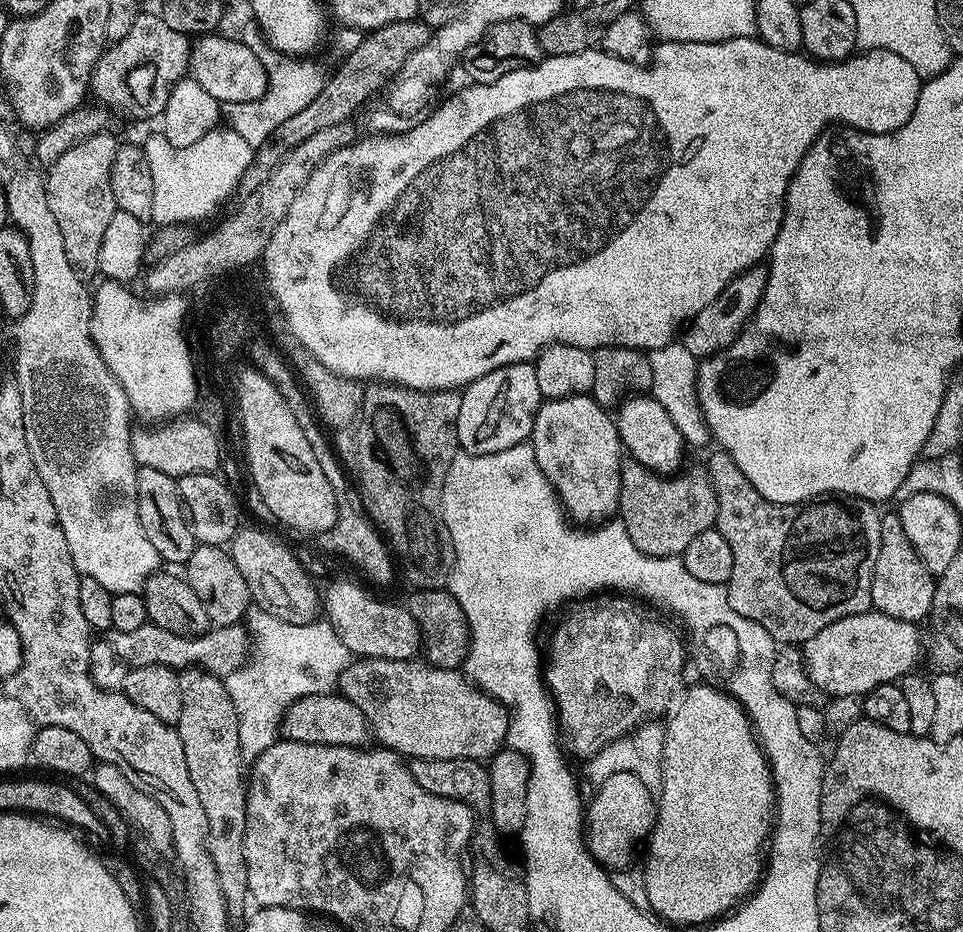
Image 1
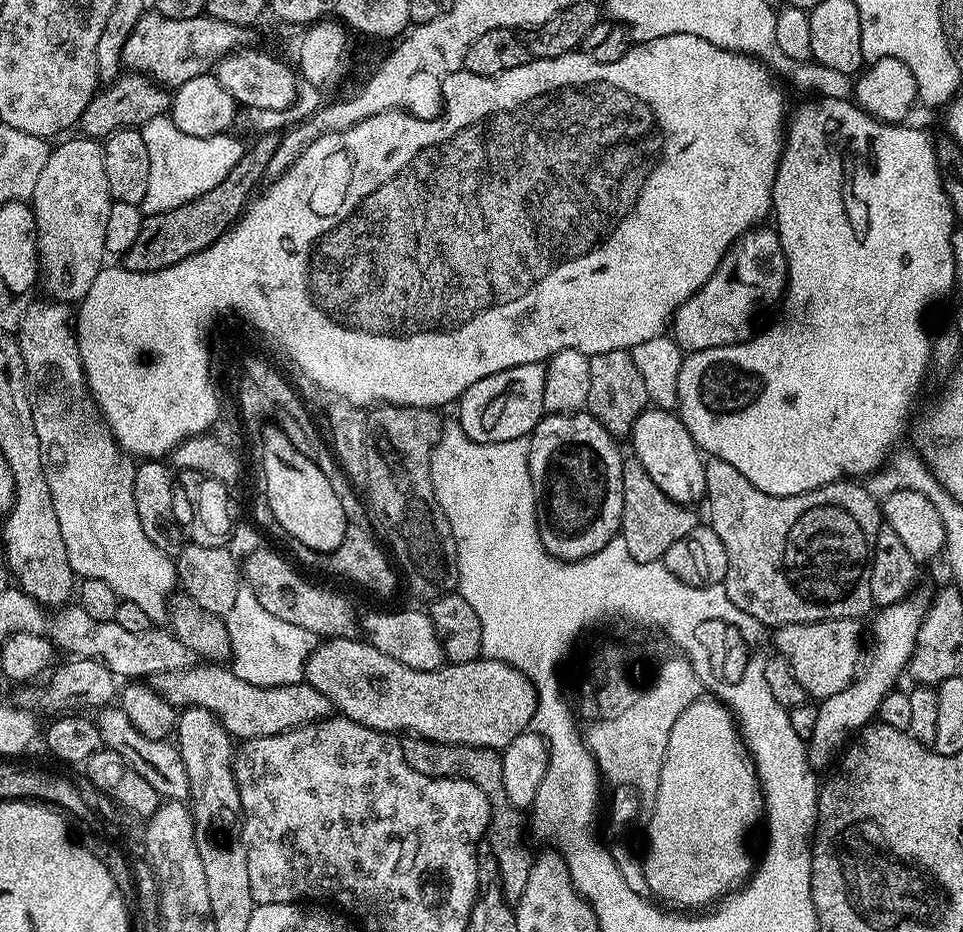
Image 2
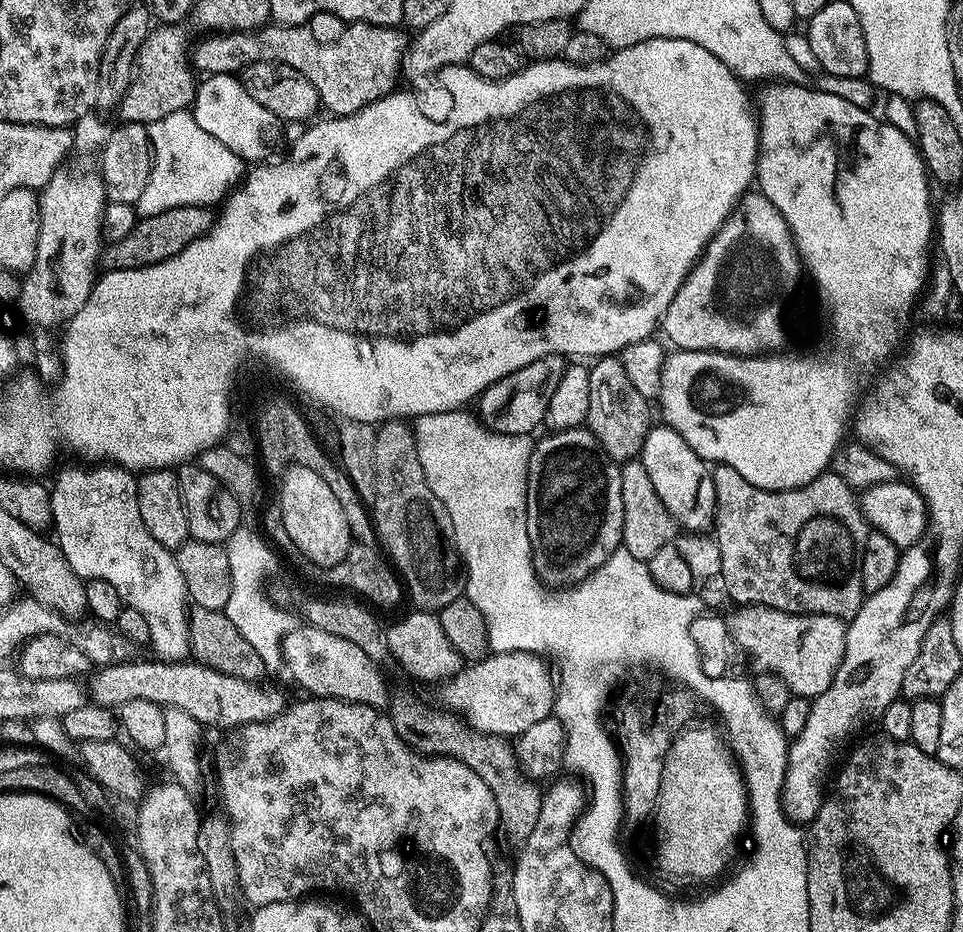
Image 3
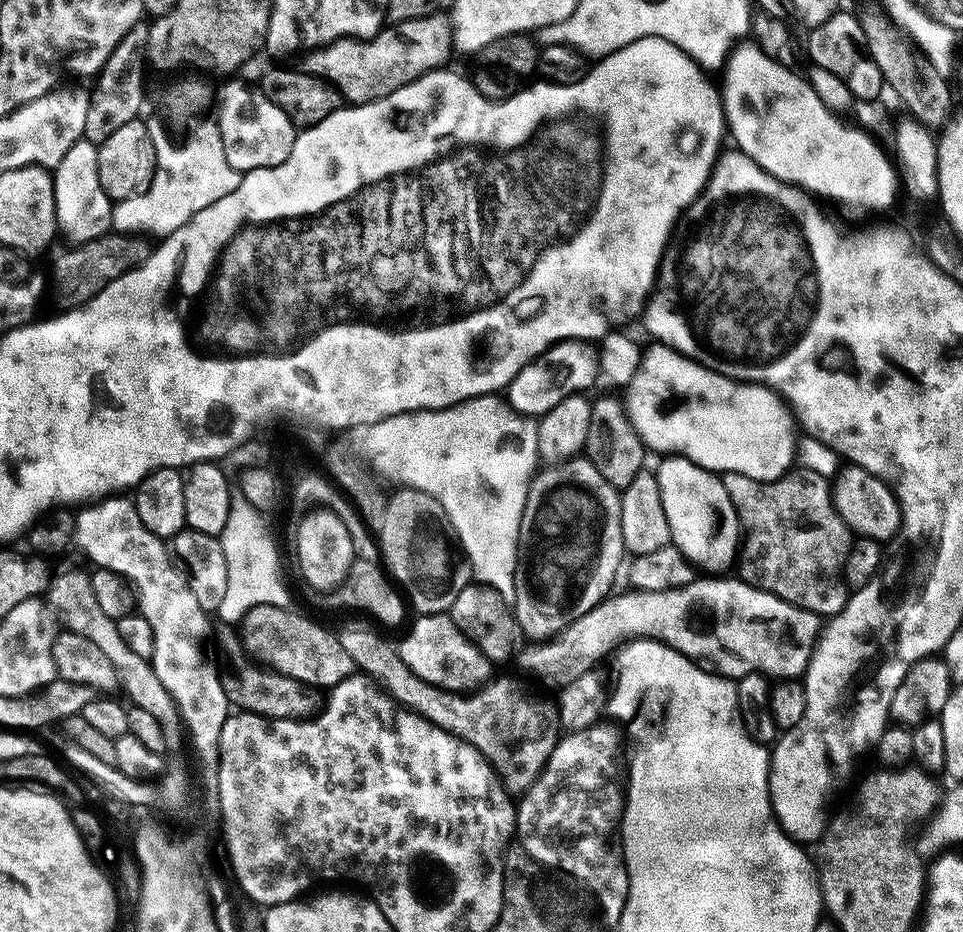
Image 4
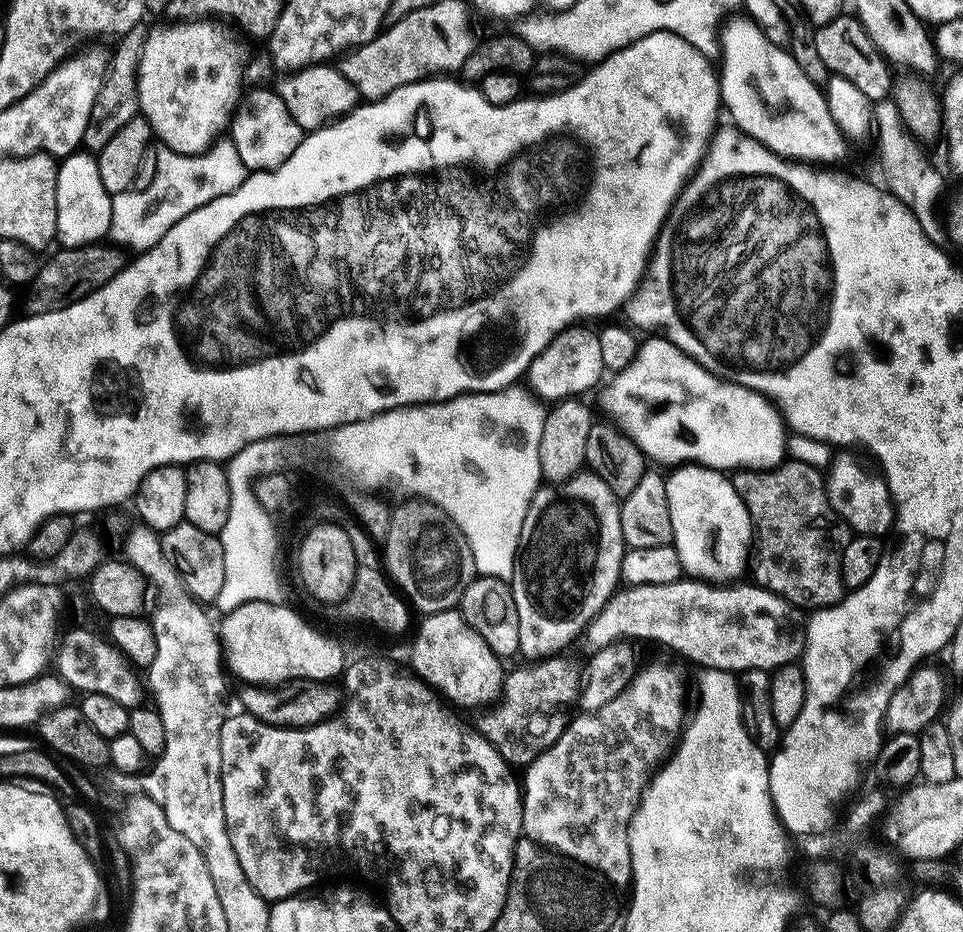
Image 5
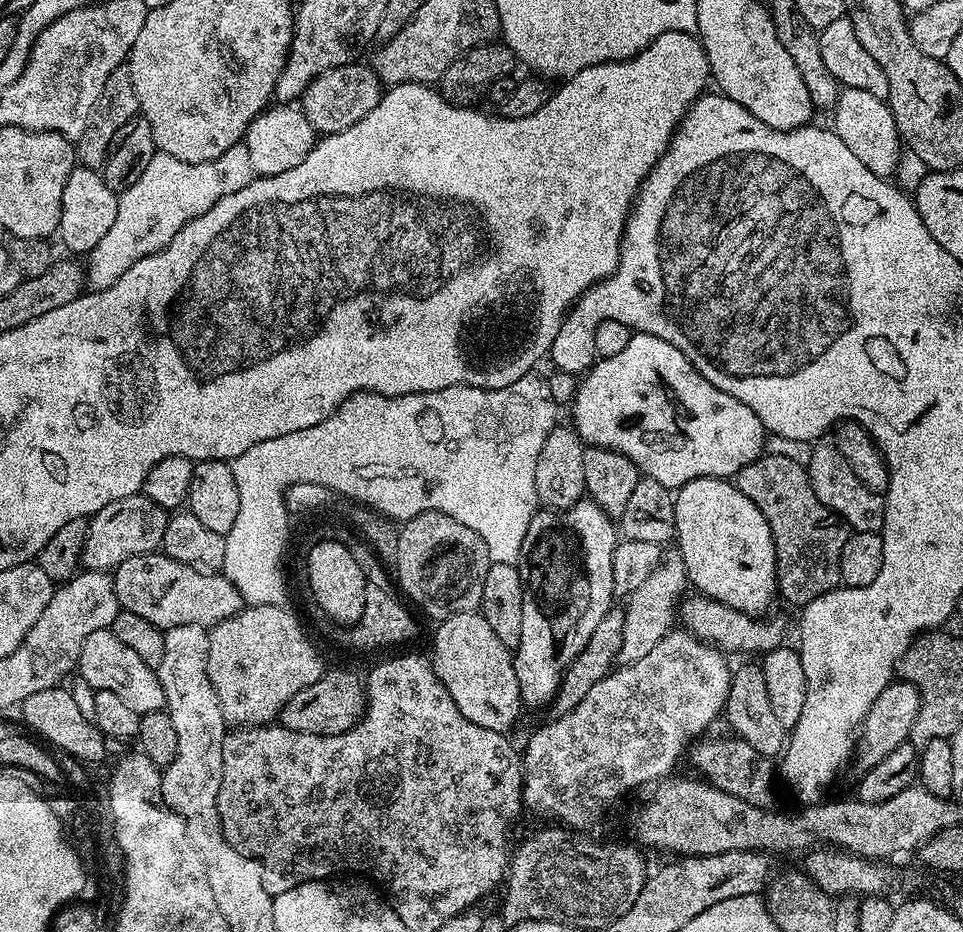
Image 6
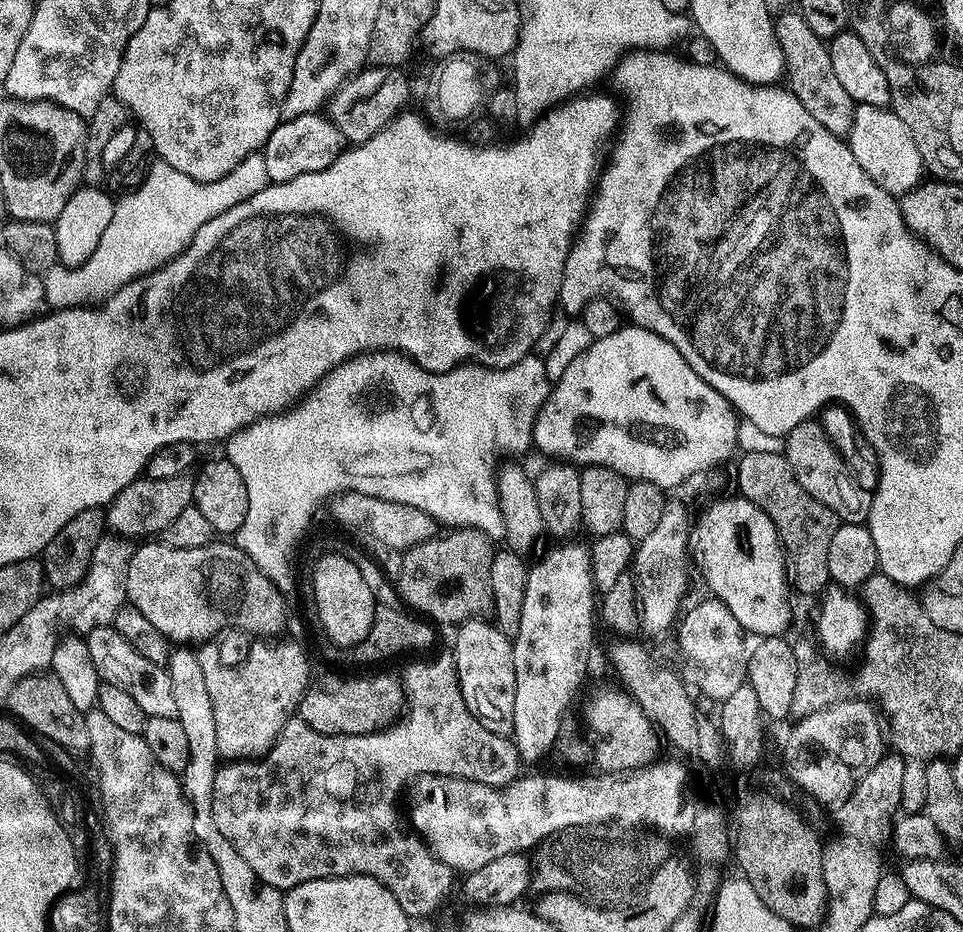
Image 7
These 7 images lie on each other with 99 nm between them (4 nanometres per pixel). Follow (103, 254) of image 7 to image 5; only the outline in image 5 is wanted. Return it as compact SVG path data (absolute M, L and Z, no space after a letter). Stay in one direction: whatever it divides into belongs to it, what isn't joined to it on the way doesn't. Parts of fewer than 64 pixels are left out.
M228 138L217 140L208 151L202 152L198 156L178 154L163 146L155 149L154 160L155 156L156 169L152 172L152 181L145 188L136 186L126 192L117 192L112 198L112 221L108 236L113 245L124 250L133 248L133 253L136 254L145 252L148 248L156 245L166 234L166 230L170 230L170 226L174 226L174 222L178 222L186 214L206 206L206 202L218 198L222 194L230 194L234 190L238 190L238 186L242 186L246 175L242 158L238 158L238 150Z

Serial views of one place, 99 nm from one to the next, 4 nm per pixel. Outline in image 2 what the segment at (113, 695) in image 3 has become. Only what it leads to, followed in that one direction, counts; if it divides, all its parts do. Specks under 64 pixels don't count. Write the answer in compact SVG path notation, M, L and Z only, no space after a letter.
M200 662L193 667L183 668L177 672L162 672L151 677L150 683L156 689L157 694L177 709L198 707L216 716L229 735L240 742L289 732L292 728L301 728L303 724L313 724L316 720L327 720L334 712L330 698L326 698L326 694L314 690L314 686L310 686L307 682L263 688L238 678L232 672L231 667L221 666L216 662Z

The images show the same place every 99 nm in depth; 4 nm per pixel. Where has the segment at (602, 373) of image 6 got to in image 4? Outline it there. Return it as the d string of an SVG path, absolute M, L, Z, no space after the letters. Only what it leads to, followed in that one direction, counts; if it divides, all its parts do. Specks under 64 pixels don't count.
M652 342L649 345L640 357L638 374L627 385L626 407L640 439L651 451L653 448L659 454L685 456L709 472L737 472L755 480L776 480L790 471L798 456L798 420L777 389L725 376L715 367L674 351L668 344Z

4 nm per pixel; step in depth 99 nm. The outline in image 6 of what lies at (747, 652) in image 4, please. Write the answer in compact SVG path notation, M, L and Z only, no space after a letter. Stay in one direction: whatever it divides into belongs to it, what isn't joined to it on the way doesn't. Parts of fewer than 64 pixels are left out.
M692 594L681 603L678 609L679 619L684 619L683 627L698 641L715 646L724 654L730 652L757 652L763 654L781 647L784 640L784 624L780 620L753 618L726 606L717 600L711 600L703 594Z

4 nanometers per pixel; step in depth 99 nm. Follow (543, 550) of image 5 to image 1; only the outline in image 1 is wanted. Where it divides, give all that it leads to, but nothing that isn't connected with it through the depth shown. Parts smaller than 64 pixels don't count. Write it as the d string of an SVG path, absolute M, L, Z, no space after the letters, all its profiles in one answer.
M591 395L544 400L534 418L530 443L542 474L560 499L560 506L577 525L599 526L615 517L620 507L622 445L613 413Z

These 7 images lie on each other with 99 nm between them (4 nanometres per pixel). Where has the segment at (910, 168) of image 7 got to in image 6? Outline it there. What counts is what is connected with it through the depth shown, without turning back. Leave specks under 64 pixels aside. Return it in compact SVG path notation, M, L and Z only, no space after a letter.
M844 88L836 100L834 115L836 136L850 146L854 158L858 158L858 162L862 162L862 166L866 166L866 170L875 176L891 177L900 166L902 141L887 103L874 98L874 94L866 94L866 90Z

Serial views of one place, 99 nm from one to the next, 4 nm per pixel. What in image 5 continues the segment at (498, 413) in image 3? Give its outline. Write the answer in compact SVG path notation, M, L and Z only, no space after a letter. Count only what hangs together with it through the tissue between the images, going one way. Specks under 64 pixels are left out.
M573 326L559 332L528 368L526 380L529 380L527 383L531 391L541 401L559 402L579 397L584 394L580 392L590 391L596 383L599 385L600 372L602 373L602 349L598 346L599 337L599 331L591 332L588 326Z

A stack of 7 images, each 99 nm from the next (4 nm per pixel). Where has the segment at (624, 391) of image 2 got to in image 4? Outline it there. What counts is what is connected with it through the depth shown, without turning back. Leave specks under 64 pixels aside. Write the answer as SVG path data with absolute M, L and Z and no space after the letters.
M600 396L592 400L590 410L590 431L586 434L584 452L587 459L594 462L596 469L617 490L623 490L634 482L634 478L645 467L644 452L646 445L640 439L632 418L629 415L625 401L616 396Z

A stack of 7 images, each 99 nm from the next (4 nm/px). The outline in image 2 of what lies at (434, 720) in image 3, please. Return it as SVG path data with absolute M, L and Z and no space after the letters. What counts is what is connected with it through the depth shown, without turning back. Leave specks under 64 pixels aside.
M404 738L400 740L402 754L414 770L427 776L463 776L465 780L474 782L492 807L492 822L488 825L486 844L492 847L491 859L495 860L498 869L499 890L503 899L516 902L522 898L530 876L534 861L534 852L524 845L524 828L526 832L526 816L521 809L506 798L506 790L502 786L502 762L500 752L495 748L465 748L451 744L438 744L419 738Z

